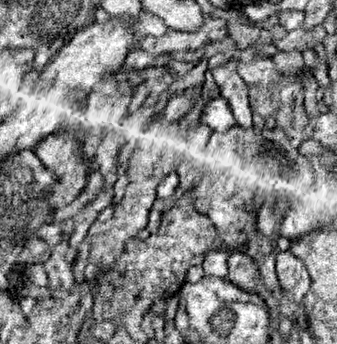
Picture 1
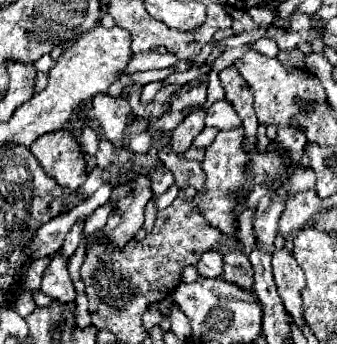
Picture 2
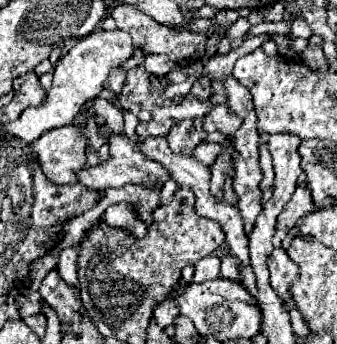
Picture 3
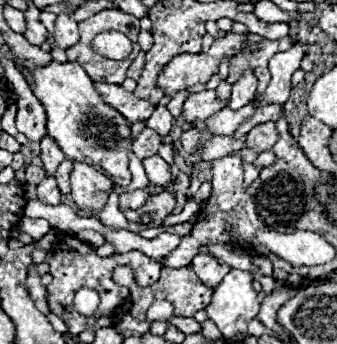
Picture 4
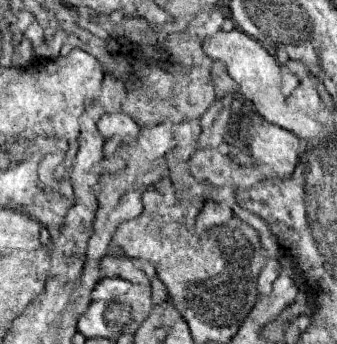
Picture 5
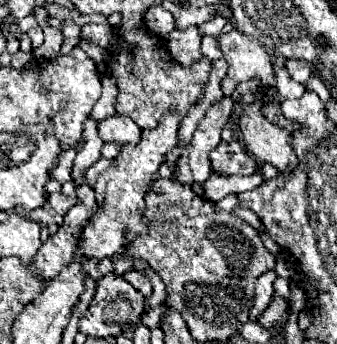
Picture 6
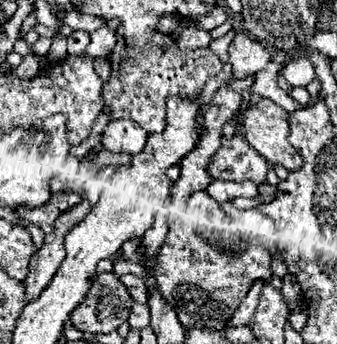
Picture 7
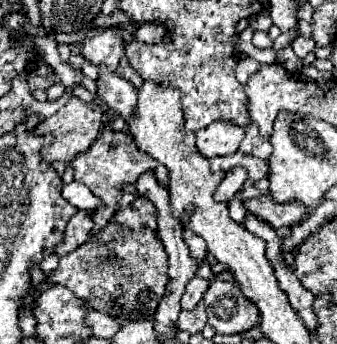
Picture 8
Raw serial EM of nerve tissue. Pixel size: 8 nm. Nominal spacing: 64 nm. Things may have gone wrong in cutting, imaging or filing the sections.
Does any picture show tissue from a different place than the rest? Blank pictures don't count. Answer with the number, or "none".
4

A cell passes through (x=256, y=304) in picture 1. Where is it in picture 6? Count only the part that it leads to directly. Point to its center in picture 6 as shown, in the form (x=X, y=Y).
(x=115, y=303)

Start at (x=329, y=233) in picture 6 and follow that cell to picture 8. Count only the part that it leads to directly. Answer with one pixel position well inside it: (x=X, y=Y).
(x=18, y=216)

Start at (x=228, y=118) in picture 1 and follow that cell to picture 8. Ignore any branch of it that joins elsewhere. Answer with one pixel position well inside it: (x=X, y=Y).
(x=221, y=139)

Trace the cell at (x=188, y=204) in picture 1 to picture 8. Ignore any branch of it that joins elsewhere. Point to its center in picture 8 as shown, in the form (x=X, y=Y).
(x=124, y=271)

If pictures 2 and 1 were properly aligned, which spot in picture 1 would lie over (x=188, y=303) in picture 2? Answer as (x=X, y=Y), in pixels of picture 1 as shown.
(x=193, y=304)

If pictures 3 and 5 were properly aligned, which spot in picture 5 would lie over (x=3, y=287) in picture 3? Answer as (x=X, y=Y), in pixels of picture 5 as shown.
(x=333, y=287)

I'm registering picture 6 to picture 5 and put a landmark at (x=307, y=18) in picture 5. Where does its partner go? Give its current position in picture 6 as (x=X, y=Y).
(x=307, y=18)

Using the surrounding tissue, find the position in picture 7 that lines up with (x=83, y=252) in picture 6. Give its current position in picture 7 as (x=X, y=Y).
(x=77, y=250)

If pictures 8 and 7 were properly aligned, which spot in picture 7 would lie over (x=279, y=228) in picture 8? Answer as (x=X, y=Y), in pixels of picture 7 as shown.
(x=51, y=226)

